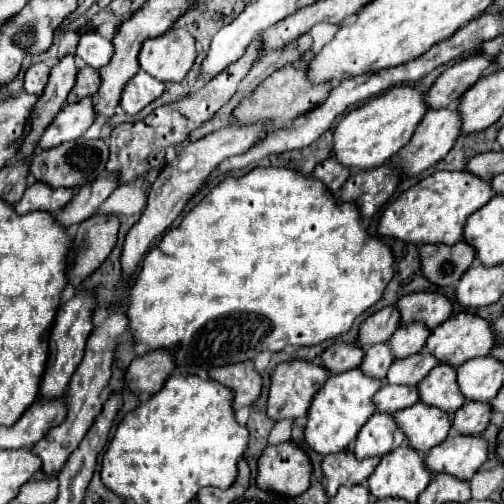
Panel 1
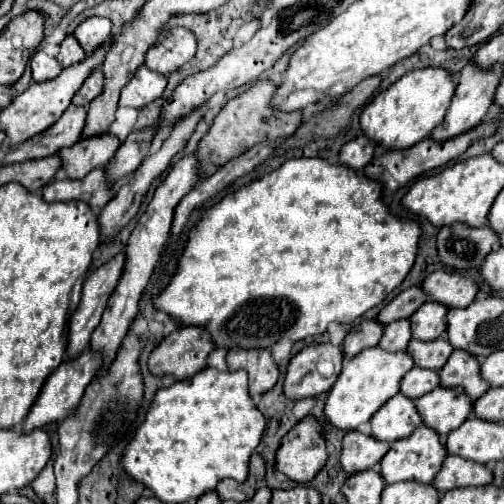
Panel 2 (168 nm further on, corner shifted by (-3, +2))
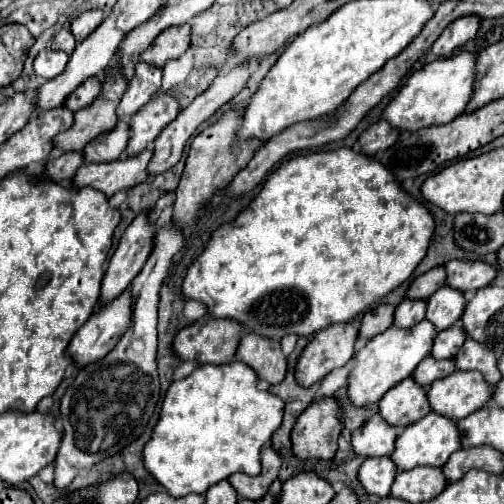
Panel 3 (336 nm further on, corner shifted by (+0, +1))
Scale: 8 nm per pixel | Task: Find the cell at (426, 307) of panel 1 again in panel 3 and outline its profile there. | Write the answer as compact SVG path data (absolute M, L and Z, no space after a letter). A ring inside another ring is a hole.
M451 260L445 264L445 272L447 272L447 286L463 294L473 294L473 290L489 286L489 282L495 278L495 268L485 262Z

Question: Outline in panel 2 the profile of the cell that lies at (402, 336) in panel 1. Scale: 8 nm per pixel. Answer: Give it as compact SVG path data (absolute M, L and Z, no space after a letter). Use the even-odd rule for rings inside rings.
M428 301L422 305L412 317L412 339L432 341L446 335L446 305L438 305L436 301Z

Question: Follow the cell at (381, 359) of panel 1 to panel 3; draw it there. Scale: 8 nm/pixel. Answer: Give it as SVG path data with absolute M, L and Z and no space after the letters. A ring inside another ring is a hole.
M405 300L395 308L395 320L393 326L395 328L411 328L415 324L419 324L425 318L425 308L427 302L425 300Z

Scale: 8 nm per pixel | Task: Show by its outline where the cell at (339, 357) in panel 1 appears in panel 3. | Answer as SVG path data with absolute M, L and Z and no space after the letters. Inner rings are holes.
M379 304L371 310L365 312L363 320L361 320L361 328L359 328L359 338L373 338L379 332L387 330L393 324L393 306L387 304Z

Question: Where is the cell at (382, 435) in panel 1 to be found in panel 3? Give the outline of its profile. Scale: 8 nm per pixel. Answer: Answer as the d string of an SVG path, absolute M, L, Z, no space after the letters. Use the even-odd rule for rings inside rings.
M411 378L393 386L379 402L381 418L395 428L407 428L431 412L425 388L415 384Z

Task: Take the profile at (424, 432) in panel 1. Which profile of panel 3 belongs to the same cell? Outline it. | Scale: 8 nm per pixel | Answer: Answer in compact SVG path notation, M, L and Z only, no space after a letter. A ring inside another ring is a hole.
M459 372L443 380L435 380L427 390L429 406L435 414L461 420L483 408L491 398L491 388L479 372Z

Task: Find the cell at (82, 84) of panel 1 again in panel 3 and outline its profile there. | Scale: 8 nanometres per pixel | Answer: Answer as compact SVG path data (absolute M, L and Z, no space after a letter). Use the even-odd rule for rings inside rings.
M91 76L65 100L65 106L71 112L77 112L77 110L89 106L99 94L101 94L101 80L97 76Z

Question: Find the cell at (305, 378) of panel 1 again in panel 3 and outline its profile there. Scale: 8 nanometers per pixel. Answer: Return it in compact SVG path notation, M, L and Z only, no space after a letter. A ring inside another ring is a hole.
M351 324L329 326L321 330L303 350L295 366L295 380L309 388L321 382L337 366L345 366L353 358L357 330Z

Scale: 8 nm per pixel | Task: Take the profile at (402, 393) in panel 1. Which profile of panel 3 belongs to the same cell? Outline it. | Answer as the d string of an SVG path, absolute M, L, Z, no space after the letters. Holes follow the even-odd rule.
M427 356L423 362L419 362L419 366L415 368L415 374L411 374L411 378L419 386L429 386L431 382L435 382L439 378L445 378L453 372L455 372L453 360L435 360L435 358Z

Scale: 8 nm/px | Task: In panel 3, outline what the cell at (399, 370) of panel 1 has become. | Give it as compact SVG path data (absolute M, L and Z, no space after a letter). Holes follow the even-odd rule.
M455 324L443 332L439 332L435 336L435 342L431 346L431 356L439 358L439 360L447 360L453 358L459 350L459 346L463 346L465 342L465 332L461 324Z

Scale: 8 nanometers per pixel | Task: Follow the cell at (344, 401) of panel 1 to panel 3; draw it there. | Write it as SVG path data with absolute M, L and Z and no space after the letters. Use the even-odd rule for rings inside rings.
M421 320L417 326L411 326L407 330L397 330L395 326L391 326L383 334L377 334L375 338L371 338L357 352L355 364L349 372L349 378L347 378L349 402L355 408L367 408L367 406L373 406L375 402L379 402L387 390L391 390L395 384L399 384L401 380L411 376L411 372L417 368L417 364L429 354L435 334L437 334L435 326L427 320Z

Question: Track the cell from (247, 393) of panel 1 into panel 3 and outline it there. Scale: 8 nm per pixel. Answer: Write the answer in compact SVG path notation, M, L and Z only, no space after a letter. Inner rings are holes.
M245 334L241 338L235 360L253 368L257 378L269 384L279 384L287 372L287 358L281 354L279 342L257 334Z

